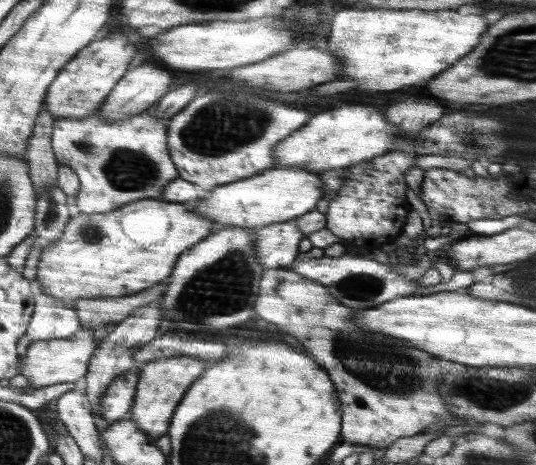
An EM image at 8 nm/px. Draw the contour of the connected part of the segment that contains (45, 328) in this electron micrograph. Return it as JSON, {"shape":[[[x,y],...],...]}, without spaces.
{"shape":[[[36,280],[33,281],[33,287],[36,290],[37,309],[29,333],[19,343],[21,358],[28,354],[29,347],[34,342],[74,338],[83,326],[76,307],[48,294]]]}

